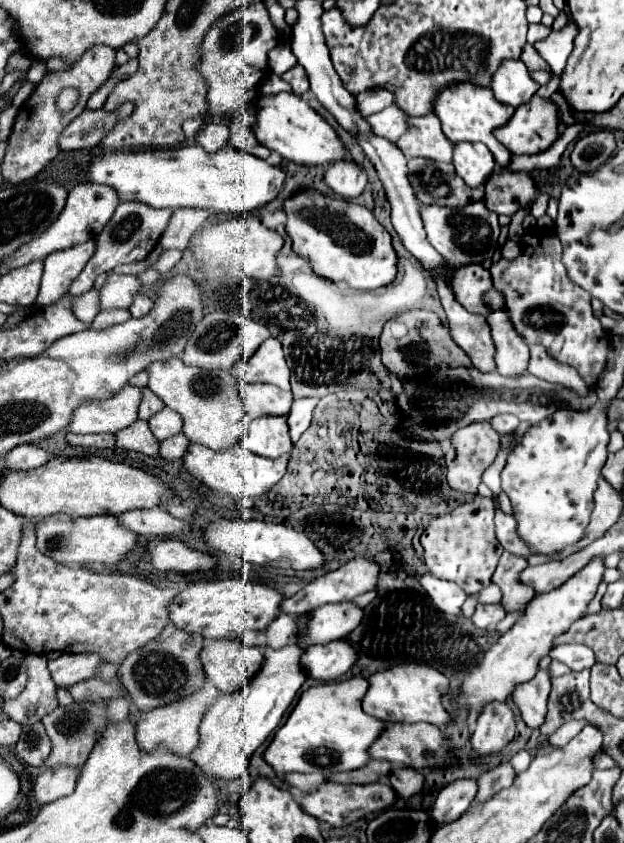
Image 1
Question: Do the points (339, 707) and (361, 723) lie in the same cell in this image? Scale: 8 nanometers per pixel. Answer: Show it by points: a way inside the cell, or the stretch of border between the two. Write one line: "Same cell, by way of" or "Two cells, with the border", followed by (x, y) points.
Same cell, by way of (350, 712)

